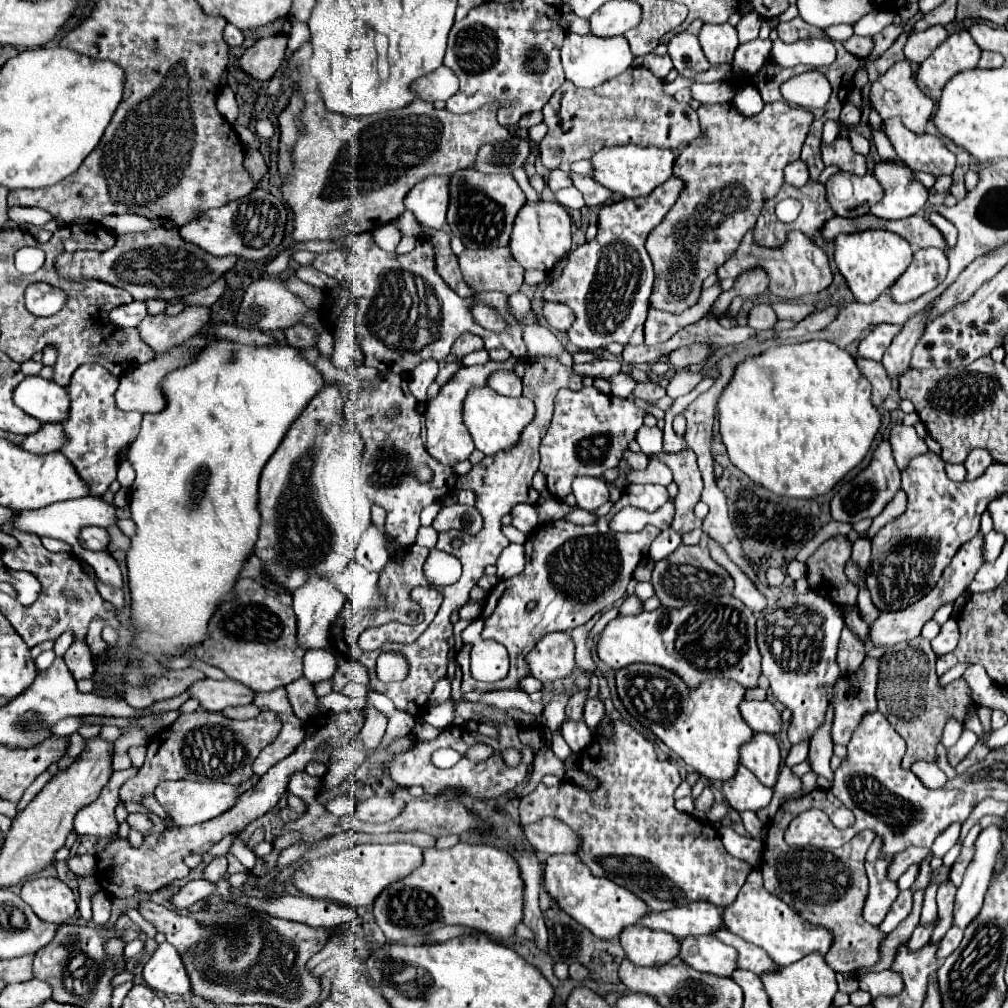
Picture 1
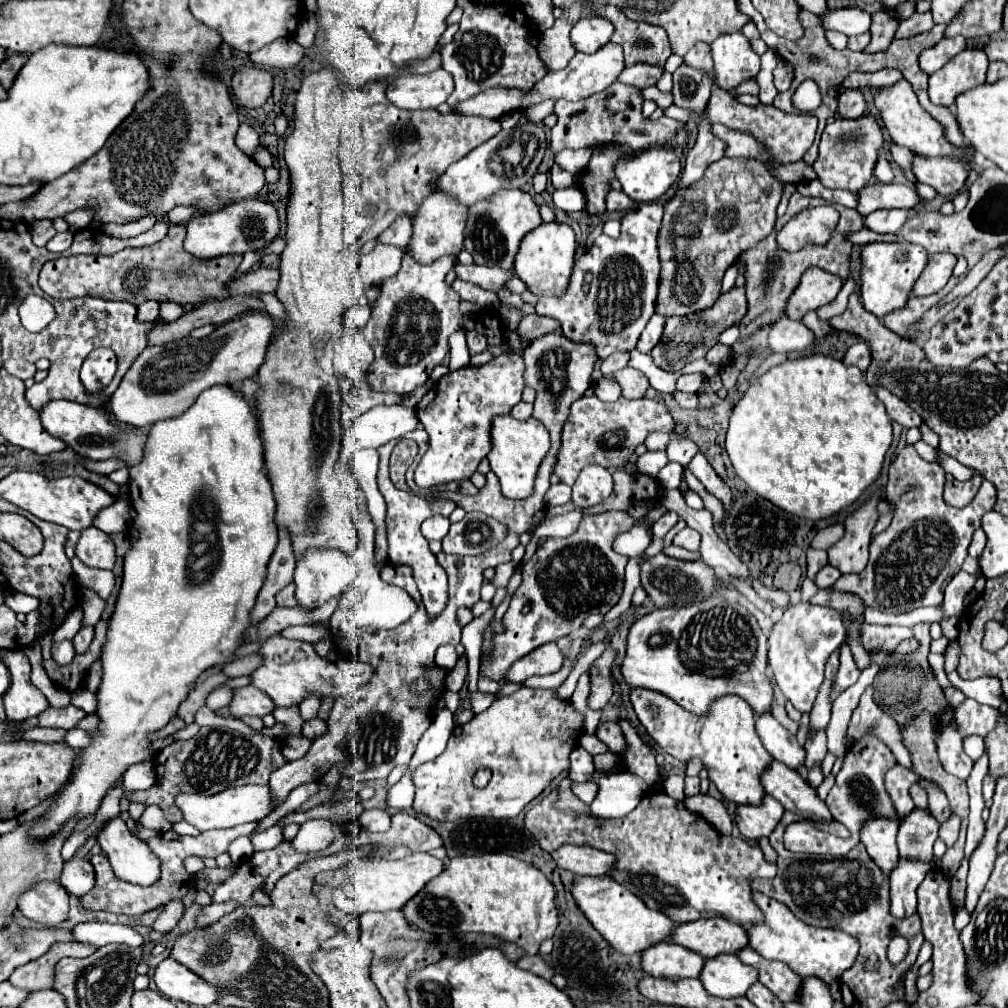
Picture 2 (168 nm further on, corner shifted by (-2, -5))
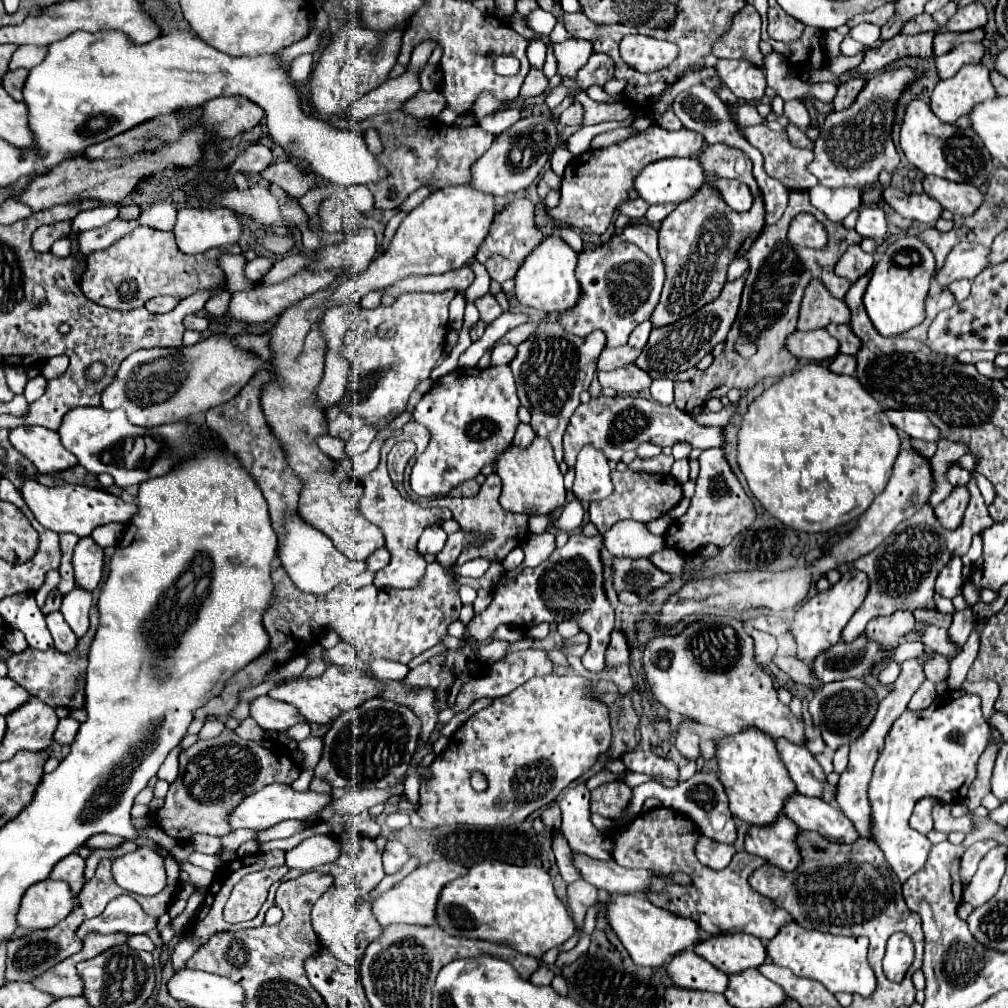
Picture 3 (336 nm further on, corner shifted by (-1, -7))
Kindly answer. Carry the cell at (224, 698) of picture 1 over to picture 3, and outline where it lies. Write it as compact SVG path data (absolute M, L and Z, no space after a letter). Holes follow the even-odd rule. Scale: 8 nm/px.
M258 696L256 700L252 700L250 716L264 730L272 730L272 732L284 732L298 722L306 722L306 718L298 712L298 708L286 702L278 702L270 696Z

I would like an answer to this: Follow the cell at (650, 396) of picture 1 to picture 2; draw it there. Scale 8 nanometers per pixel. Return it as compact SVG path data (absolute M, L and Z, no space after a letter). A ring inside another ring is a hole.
M629 366L619 370L619 374L613 374L613 378L623 388L625 398L643 398L647 388L649 388L647 376L643 372L639 372L639 370L635 370L635 368L629 368Z

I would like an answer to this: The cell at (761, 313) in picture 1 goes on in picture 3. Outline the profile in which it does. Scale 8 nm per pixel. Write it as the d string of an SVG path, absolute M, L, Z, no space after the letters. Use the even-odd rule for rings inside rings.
M814 330L814 332L794 332L786 340L790 352L802 360L810 362L822 362L828 358L838 356L840 352L840 342L832 338L826 330Z

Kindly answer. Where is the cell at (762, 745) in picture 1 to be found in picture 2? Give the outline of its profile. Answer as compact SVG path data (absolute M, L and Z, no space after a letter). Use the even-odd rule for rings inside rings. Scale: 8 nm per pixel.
M773 760L761 776L761 784L769 796L779 800L785 810L801 814L809 820L831 822L833 816L827 810L825 802L817 798L815 790L795 772L789 770L783 762Z

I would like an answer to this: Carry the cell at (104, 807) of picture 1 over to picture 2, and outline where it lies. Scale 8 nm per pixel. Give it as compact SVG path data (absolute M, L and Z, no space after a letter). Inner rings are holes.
M119 816L107 820L95 840L107 854L115 876L143 886L159 878L159 860L143 840L129 832Z

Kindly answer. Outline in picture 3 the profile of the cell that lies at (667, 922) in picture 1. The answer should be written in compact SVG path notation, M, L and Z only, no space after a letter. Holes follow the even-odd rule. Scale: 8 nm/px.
M748 934L710 936L694 948L696 954L710 960L718 970L730 974L742 974L750 968L760 968L768 962L766 946Z

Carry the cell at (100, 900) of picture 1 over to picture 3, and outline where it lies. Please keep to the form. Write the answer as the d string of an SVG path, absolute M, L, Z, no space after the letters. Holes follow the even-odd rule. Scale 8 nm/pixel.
M74 852L74 854L66 856L64 860L60 860L60 862L54 866L50 878L54 878L54 880L64 880L64 882L68 882L74 890L80 890L82 884L84 884L84 882L82 882L84 866L86 866L84 858L80 858L80 856Z

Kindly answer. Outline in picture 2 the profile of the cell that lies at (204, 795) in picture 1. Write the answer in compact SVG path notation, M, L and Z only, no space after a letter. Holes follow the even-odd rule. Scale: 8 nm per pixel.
M237 786L237 788L227 788L219 794L177 794L175 796L175 804L177 808L183 812L183 820L193 824L195 828L203 830L211 830L211 828L233 828L237 824L245 824L245 822L253 822L253 820L261 820L265 818L271 808L271 796L269 796L269 786Z

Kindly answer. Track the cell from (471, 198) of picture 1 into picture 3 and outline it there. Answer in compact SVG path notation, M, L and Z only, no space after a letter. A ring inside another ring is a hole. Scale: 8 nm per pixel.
M518 198L512 200L502 212L498 212L494 216L494 224L490 226L490 232L486 236L486 240L482 242L482 248L476 254L476 260L488 270L490 278L496 282L506 282L512 280L518 272L518 268L522 266L522 262L526 260L526 256L542 242L542 232L540 228L534 224L534 206L528 198Z

